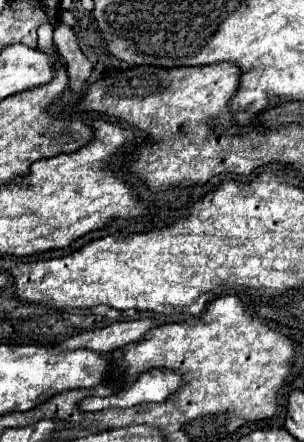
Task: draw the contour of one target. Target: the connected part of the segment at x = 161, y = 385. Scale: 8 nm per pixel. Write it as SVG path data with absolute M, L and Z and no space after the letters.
M150 369L138 377L138 381L110 397L86 397L82 401L84 411L102 411L108 407L134 407L150 401L164 401L180 387L180 377L174 371Z

